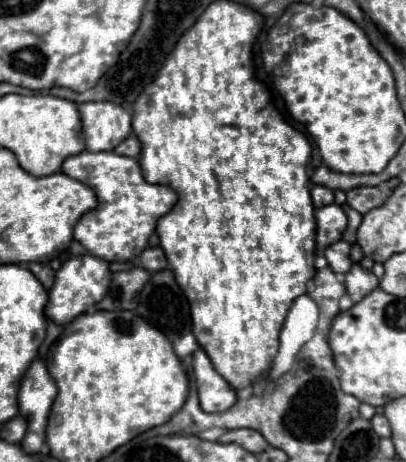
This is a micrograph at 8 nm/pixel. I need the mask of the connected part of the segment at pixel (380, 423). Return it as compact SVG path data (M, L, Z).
M374 415L372 427L380 437L390 437L390 425L388 425L388 419L384 415Z

